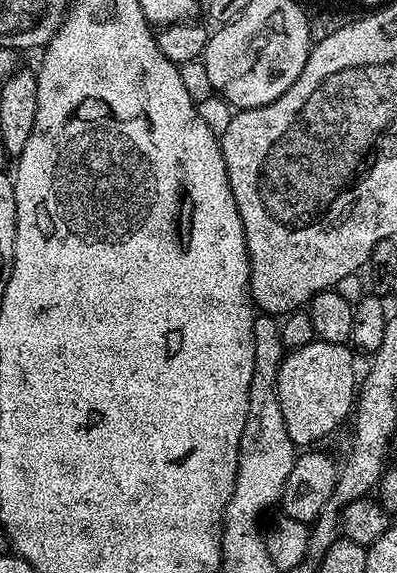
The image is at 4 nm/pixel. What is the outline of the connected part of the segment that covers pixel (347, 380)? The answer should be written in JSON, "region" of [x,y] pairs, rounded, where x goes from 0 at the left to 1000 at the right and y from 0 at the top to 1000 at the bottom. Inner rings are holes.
{"region":[[[788,593],[768,606],[720,618],[698,647],[698,689],[708,726],[746,780],[783,780],[791,770],[839,754],[864,733],[887,726],[899,698],[894,623],[874,602]]]}

